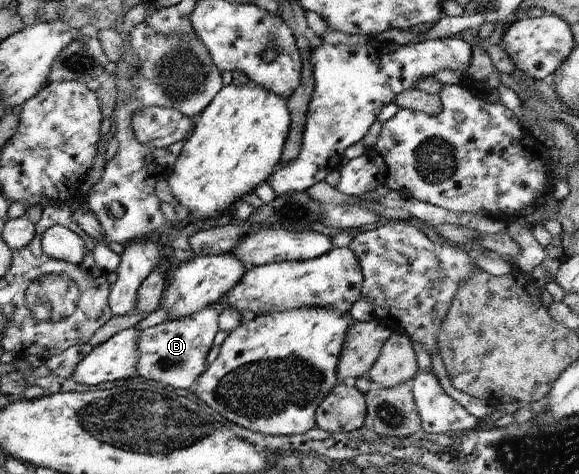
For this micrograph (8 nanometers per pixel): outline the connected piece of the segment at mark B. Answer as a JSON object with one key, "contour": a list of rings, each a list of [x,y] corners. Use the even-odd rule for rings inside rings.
{"contour":[[[212,306],[202,312],[177,320],[166,320],[139,333],[139,363],[137,373],[144,379],[154,379],[172,388],[188,389],[206,371],[206,355],[218,331],[218,313]]]}

